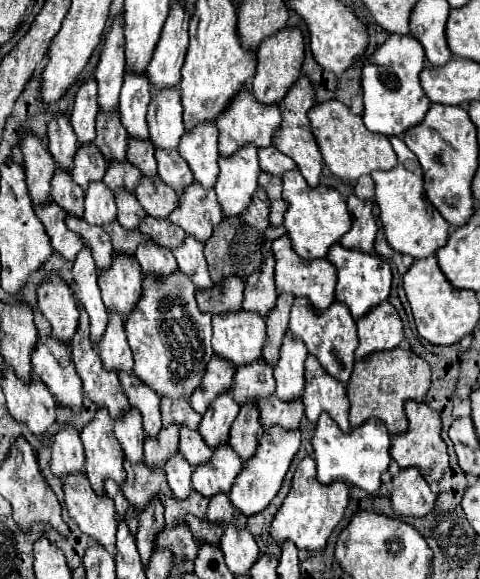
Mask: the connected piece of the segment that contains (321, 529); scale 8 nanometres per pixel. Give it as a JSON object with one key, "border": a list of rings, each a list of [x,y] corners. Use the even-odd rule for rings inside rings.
{"border":[[[305,457],[297,465],[289,495],[285,497],[283,505],[273,517],[271,537],[277,545],[283,545],[285,541],[293,541],[297,549],[323,551],[329,535],[345,517],[347,503],[349,503],[349,487],[341,481],[335,481],[333,485],[321,485],[315,477],[315,459]]]}

